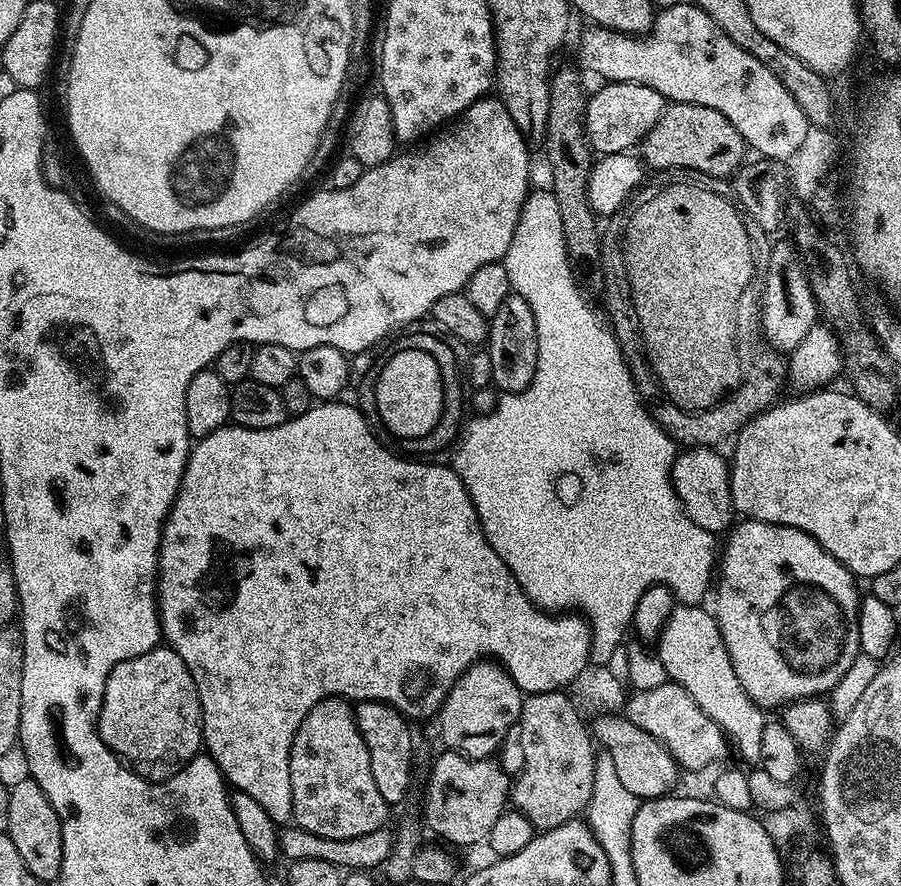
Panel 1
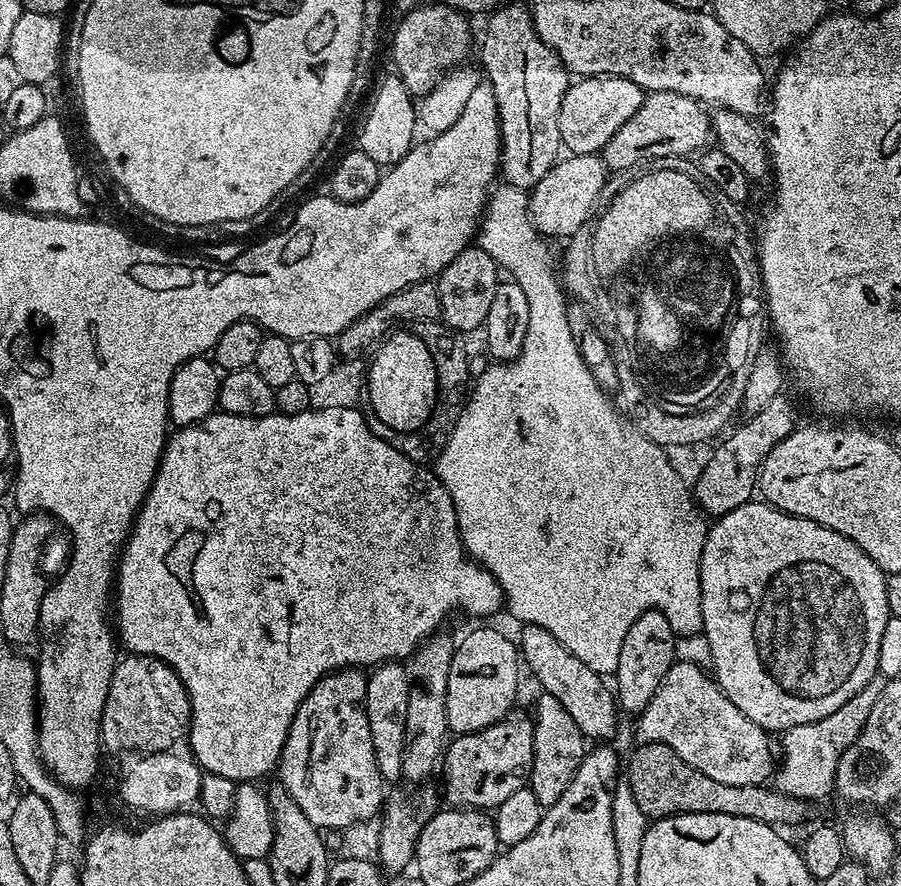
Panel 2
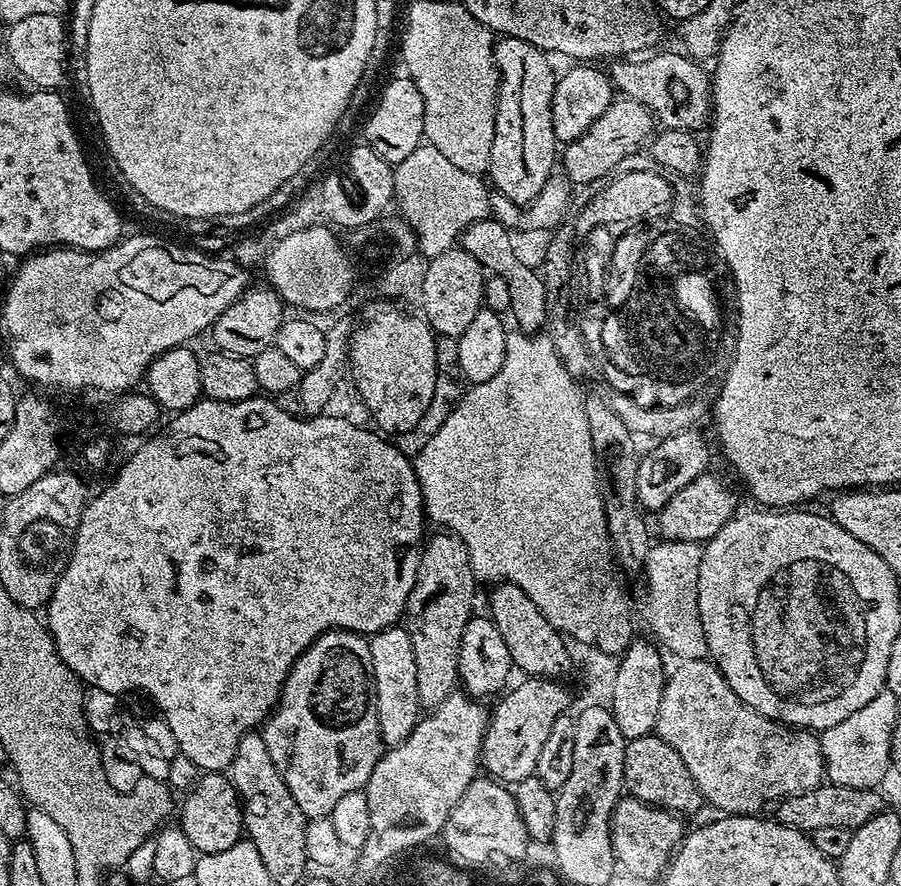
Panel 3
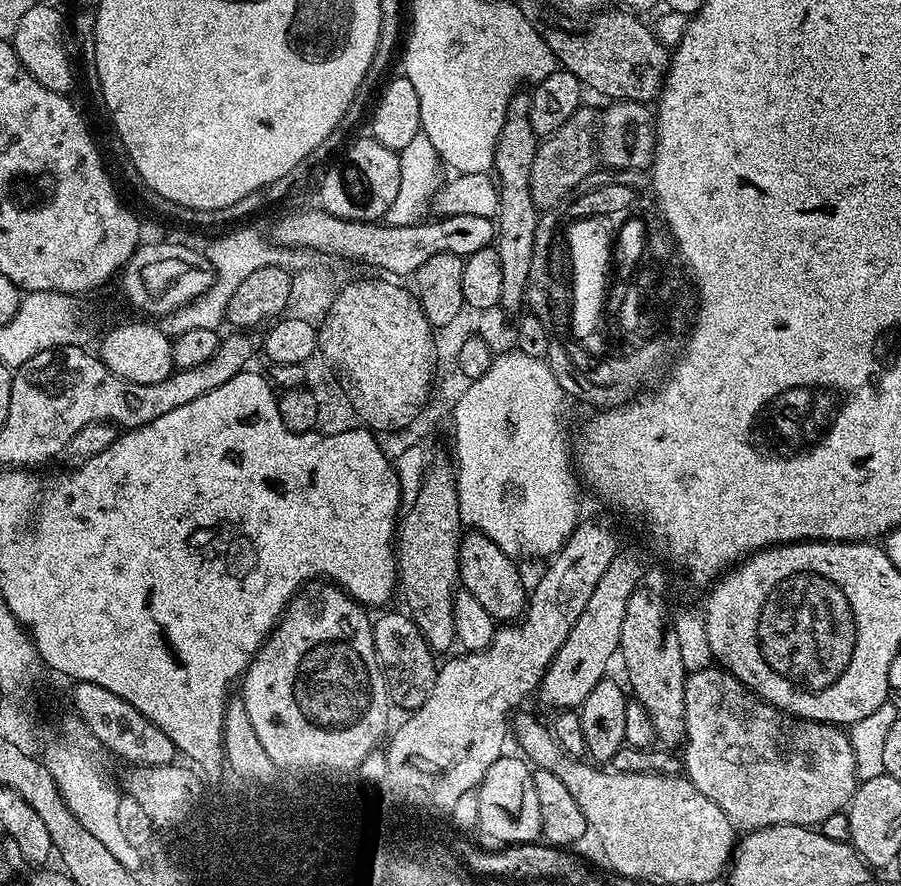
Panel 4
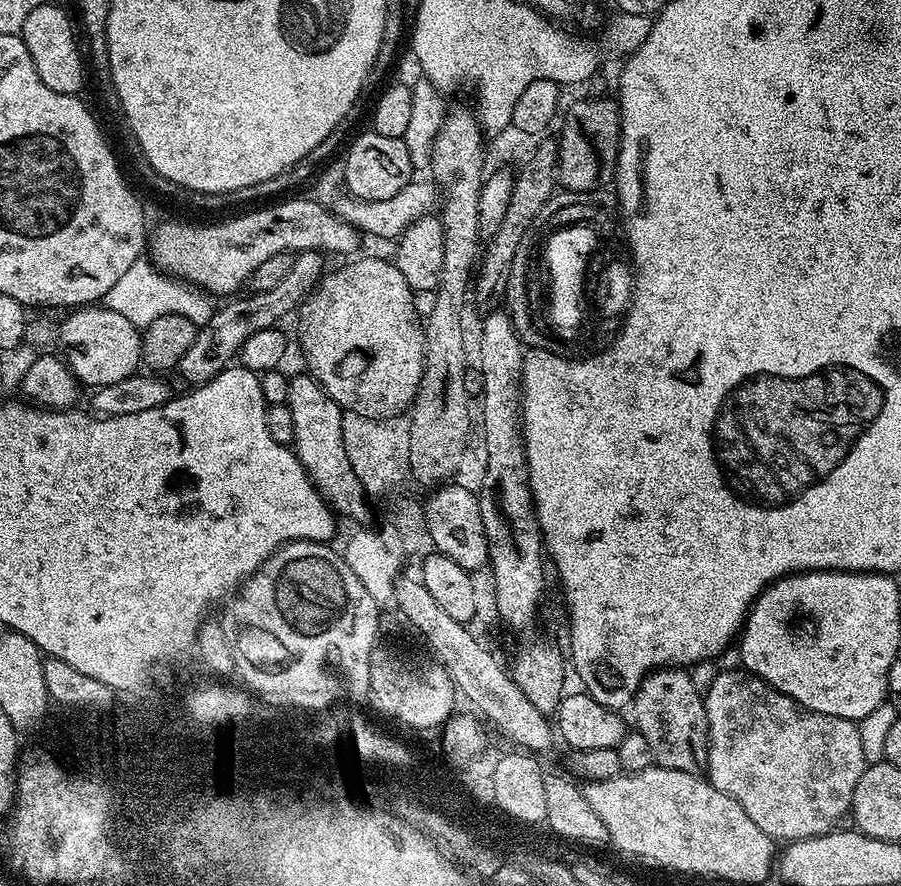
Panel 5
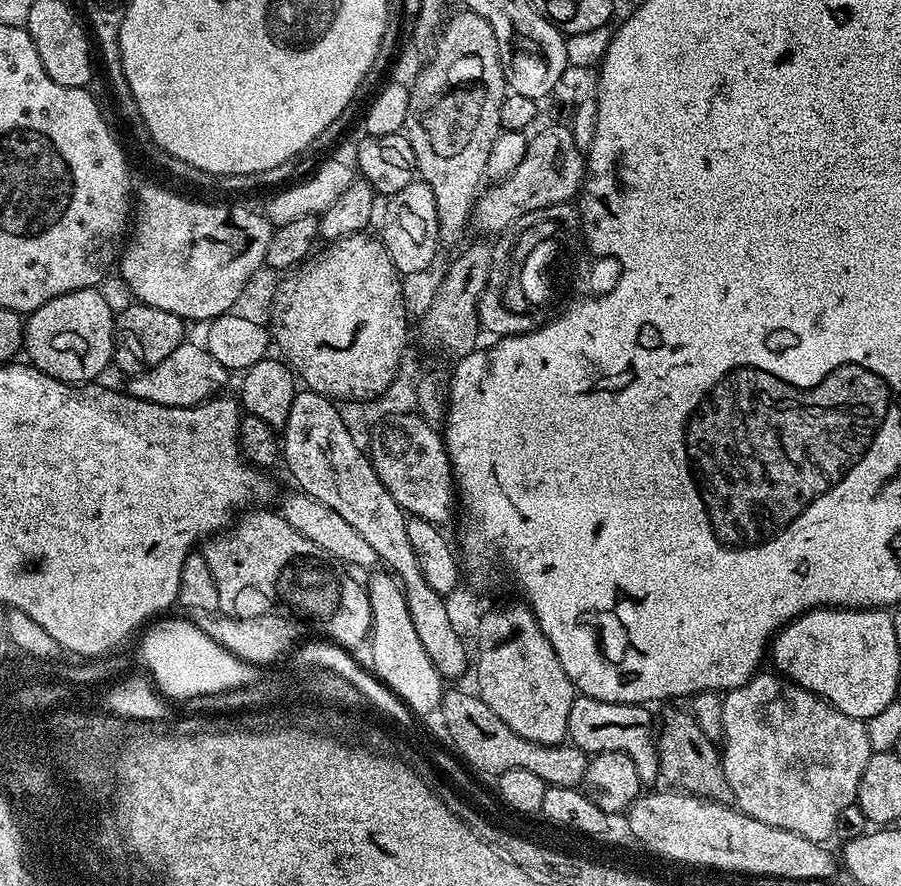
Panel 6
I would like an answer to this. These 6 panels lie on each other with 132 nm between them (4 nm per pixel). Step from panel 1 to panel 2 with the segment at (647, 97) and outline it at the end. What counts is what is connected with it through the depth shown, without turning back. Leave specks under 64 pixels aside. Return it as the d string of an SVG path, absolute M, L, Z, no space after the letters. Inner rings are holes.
M585 76L569 83L558 110L558 130L561 145L574 156L594 156L603 153L606 142L638 114L645 98L644 89L617 76Z

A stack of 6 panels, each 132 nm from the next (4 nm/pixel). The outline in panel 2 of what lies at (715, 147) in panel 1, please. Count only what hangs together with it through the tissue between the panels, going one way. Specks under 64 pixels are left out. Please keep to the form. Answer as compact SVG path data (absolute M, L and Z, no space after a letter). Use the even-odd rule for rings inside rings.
M650 92L645 95L638 114L606 142L602 159L605 168L616 173L623 168L635 169L650 158L691 157L709 147L712 139L712 117L699 100L677 92Z

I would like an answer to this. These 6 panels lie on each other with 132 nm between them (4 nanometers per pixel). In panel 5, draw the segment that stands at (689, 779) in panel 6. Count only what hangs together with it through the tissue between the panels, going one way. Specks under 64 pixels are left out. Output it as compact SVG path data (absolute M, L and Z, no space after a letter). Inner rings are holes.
M678 666L659 668L644 676L635 692L630 711L636 720L635 729L649 743L650 754L655 765L664 769L680 769L699 773L708 762L708 715L703 693L695 689L691 673Z

